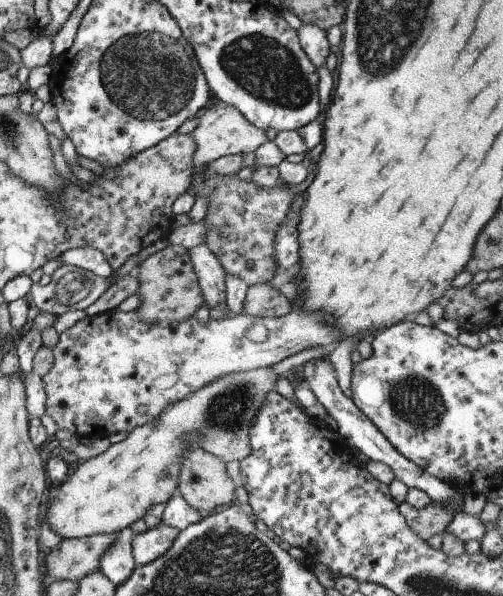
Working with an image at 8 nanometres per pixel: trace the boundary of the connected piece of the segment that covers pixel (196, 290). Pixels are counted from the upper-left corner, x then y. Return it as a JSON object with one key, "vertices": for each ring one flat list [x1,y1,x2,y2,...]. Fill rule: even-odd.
{"vertices":[[170,244,151,254,135,269,135,277,138,290,134,294,141,301,135,311,142,322,170,327,190,318,204,303,188,250,183,246]]}

